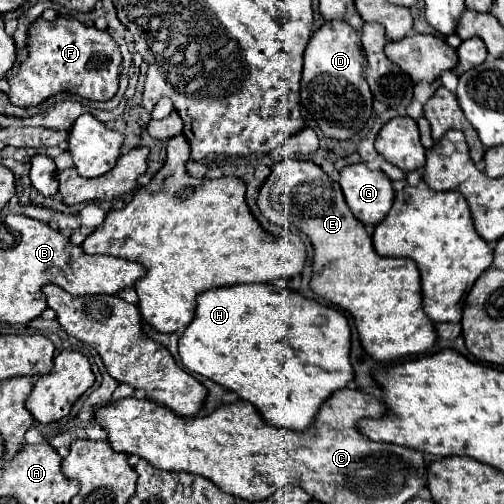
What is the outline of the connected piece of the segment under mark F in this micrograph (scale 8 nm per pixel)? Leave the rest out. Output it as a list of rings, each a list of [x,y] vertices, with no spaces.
[[[39,17],[29,27],[27,51],[27,59],[9,79],[9,101],[13,105],[39,105],[61,91],[69,91],[91,101],[109,101],[117,93],[121,53],[107,31],[83,25],[75,17],[57,17],[53,21]]]

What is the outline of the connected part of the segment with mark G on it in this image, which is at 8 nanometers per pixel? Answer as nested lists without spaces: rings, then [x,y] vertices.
[[[365,163],[341,169],[339,185],[353,215],[363,225],[377,225],[385,219],[393,205],[395,191],[391,179],[383,171],[373,171]]]

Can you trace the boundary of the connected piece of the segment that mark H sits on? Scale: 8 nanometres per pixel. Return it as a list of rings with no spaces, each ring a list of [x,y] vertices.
[[[261,283],[231,285],[201,293],[197,297],[193,323],[187,325],[179,339],[181,363],[191,373],[199,373],[237,393],[239,399],[249,401],[269,425],[293,431],[305,431],[313,423],[319,405],[333,391],[353,381],[349,349],[351,331],[345,315],[291,289],[277,289],[275,285]]]

